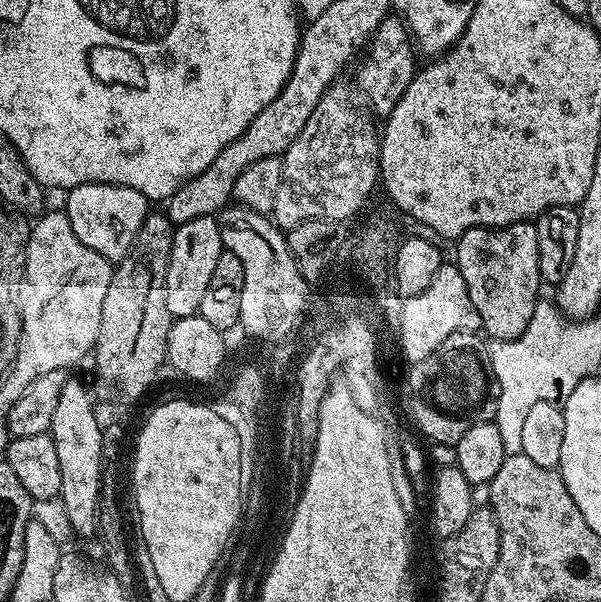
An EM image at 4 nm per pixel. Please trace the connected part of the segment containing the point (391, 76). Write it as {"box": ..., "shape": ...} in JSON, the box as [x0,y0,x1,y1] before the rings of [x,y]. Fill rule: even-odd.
{"box":[359,16,417,116],"shape":[[[389,16],[381,20],[381,24],[371,35],[371,41],[366,47],[367,59],[359,66],[359,90],[367,97],[367,102],[372,106],[370,109],[380,116],[386,116],[397,108],[397,100],[405,96],[405,88],[415,78],[417,65],[417,47],[411,37],[411,31],[407,29],[407,23],[398,16]]]}

